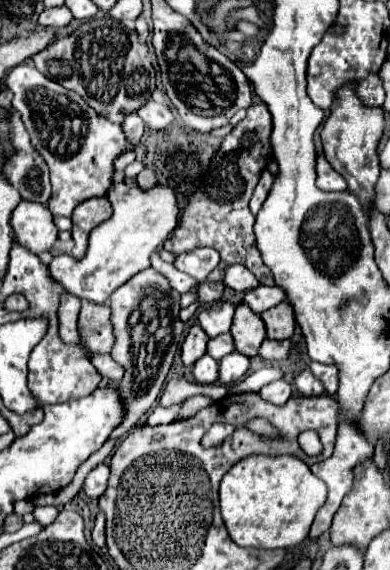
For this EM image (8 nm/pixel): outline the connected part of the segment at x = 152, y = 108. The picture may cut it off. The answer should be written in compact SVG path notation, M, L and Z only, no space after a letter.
M154 100L146 102L146 104L138 110L138 116L144 120L144 124L146 124L150 130L162 130L162 128L166 128L166 126L174 120L170 108L164 106L164 104L158 104L158 102L154 102Z

